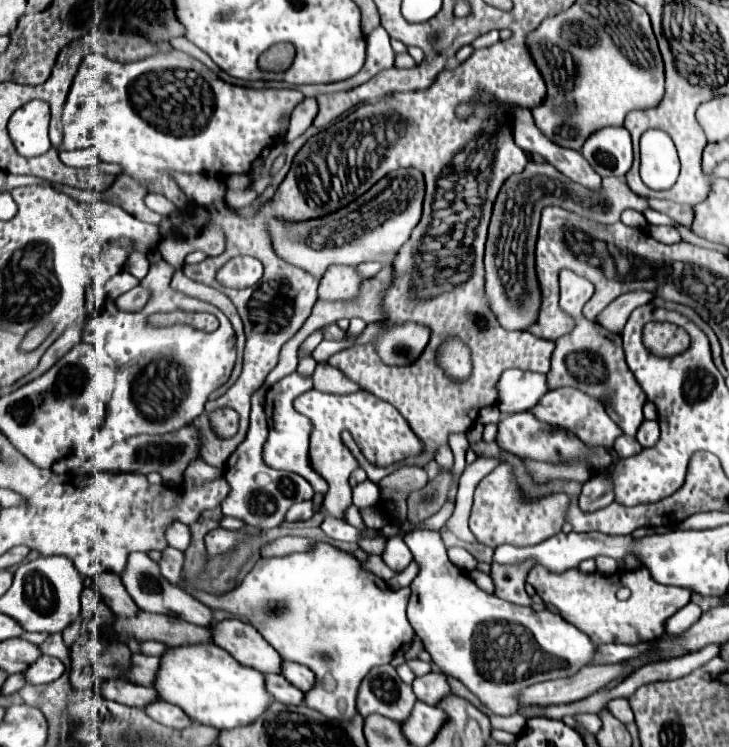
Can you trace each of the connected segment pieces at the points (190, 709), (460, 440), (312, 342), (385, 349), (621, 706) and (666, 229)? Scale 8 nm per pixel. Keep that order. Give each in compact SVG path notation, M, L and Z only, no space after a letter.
M187 644L185 648L167 648L161 656L161 672L157 672L157 692L161 692L165 702L179 706L193 722L201 722L217 730L251 724L271 702L271 696L265 688L265 676L253 668L245 668L217 644Z
M465 434L451 436L451 450L455 454L455 468L453 468L455 478L459 478L461 472L465 470L465 452L467 452L467 448L469 448L469 442L467 442Z
M321 330L313 332L313 334L311 334L311 336L309 336L309 338L307 338L303 344L301 344L301 348L299 348L299 350L301 350L301 354L311 354L311 352L315 350L315 346L317 346L321 340L323 340Z
M369 324L357 338L357 344L373 342L379 358L389 366L407 366L415 362L429 342L429 330L421 324Z
M615 698L607 704L607 708L611 710L611 714L615 718L619 718L623 724L629 724L633 722L633 712L631 712L631 706L629 706L629 700L627 698Z
M649 226L647 230L649 230L649 236L653 236L655 240L659 240L663 244L675 244L681 240L673 226Z

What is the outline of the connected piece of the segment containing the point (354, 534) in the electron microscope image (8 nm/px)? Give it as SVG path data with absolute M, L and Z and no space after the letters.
M325 516L321 530L333 540L345 540L345 542L359 542L361 540L359 528L347 524L345 520L337 520L335 516Z

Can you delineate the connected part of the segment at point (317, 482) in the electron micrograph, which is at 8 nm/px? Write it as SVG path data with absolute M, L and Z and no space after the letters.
M297 372L285 376L283 380L279 380L277 384L269 388L267 400L273 400L273 408L269 408L267 412L269 414L269 438L263 448L263 460L267 466L273 466L275 470L287 470L287 472L295 472L303 476L313 486L315 494L325 496L329 486L309 464L309 436L313 430L313 424L309 424L309 418L303 414L297 414L297 410L293 408L293 400L311 388L313 388L313 382L309 378L299 376Z

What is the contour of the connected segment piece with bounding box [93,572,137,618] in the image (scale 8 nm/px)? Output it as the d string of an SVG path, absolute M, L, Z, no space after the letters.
M101 572L99 576L93 578L93 586L95 590L101 592L105 604L117 614L117 616L133 616L137 614L137 604L133 602L133 598L127 594L127 590L123 588L121 580L117 574L113 572Z

